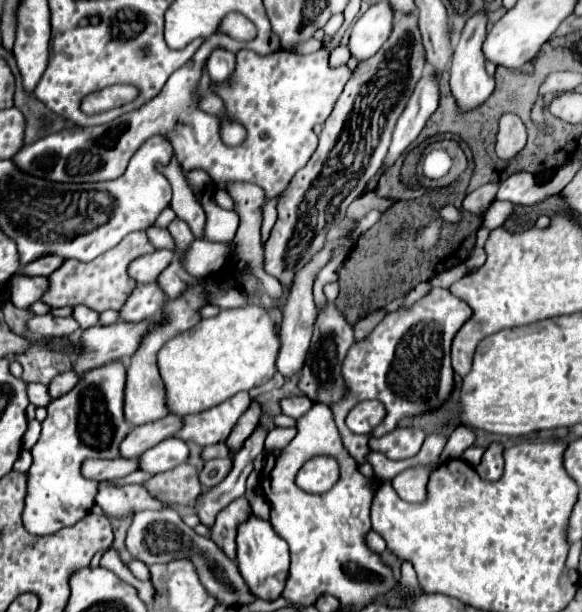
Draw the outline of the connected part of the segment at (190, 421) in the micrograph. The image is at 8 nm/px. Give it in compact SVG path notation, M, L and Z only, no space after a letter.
M240 392L214 408L208 408L200 414L184 416L184 428L176 436L186 442L192 440L200 446L224 442L236 426L236 420L248 410L250 404L252 400L248 392Z

